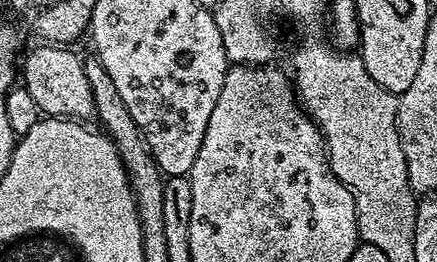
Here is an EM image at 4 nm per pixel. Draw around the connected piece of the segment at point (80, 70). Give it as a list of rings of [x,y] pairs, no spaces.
[[[40,44],[23,58],[23,78],[25,86],[33,97],[33,102],[45,116],[67,118],[70,120],[89,120],[93,118],[95,107],[91,84],[87,80],[86,63],[81,62],[73,48],[62,48],[57,44]]]

